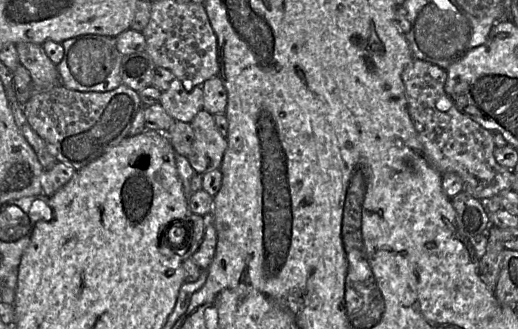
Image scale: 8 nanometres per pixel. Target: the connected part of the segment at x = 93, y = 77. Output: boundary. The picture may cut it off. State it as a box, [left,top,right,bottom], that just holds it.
[57,34,122,92]

